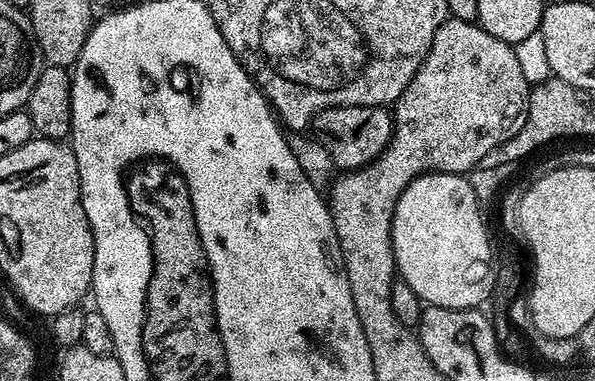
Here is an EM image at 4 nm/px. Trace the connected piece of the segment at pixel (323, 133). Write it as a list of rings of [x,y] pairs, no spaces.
[[[332,106],[318,112],[311,123],[312,129],[317,129],[316,137],[322,146],[328,150],[334,167],[338,171],[348,172],[360,170],[362,166],[370,166],[377,157],[385,151],[393,135],[393,116],[384,106]]]

